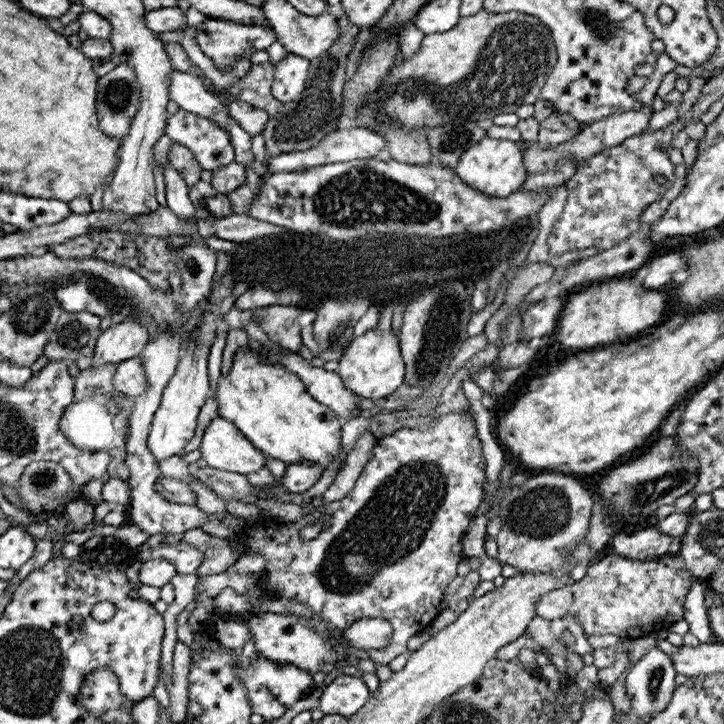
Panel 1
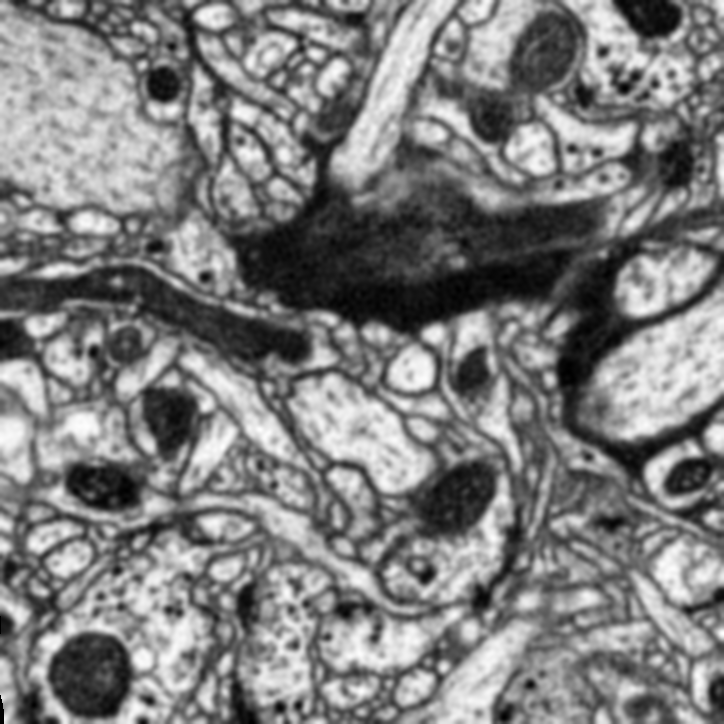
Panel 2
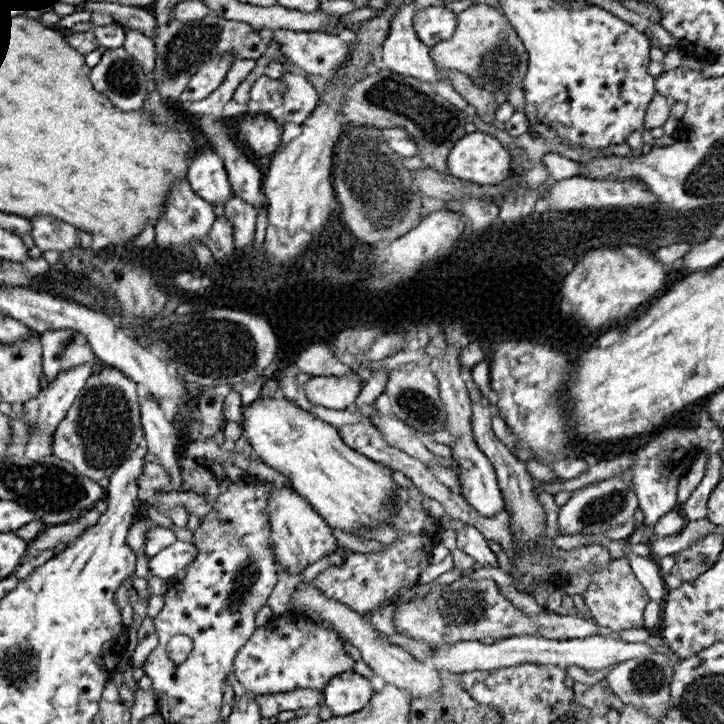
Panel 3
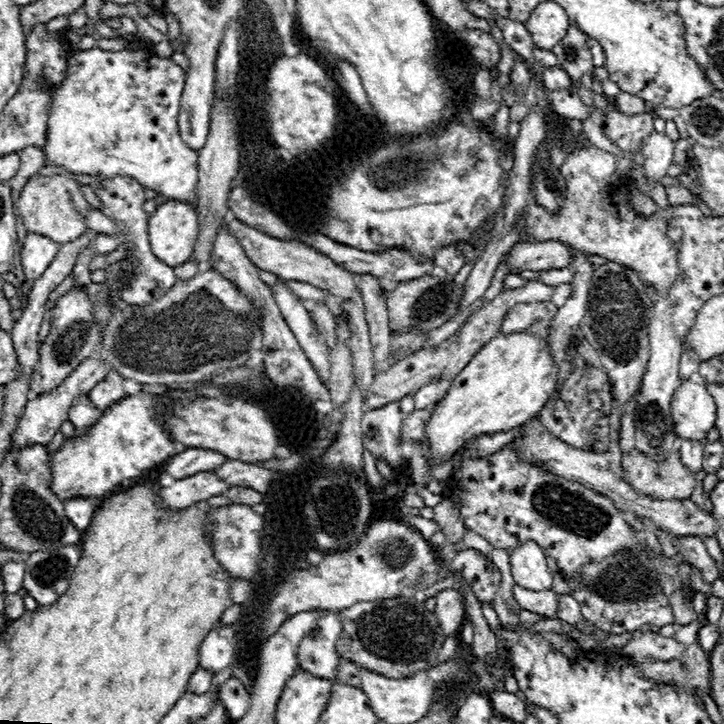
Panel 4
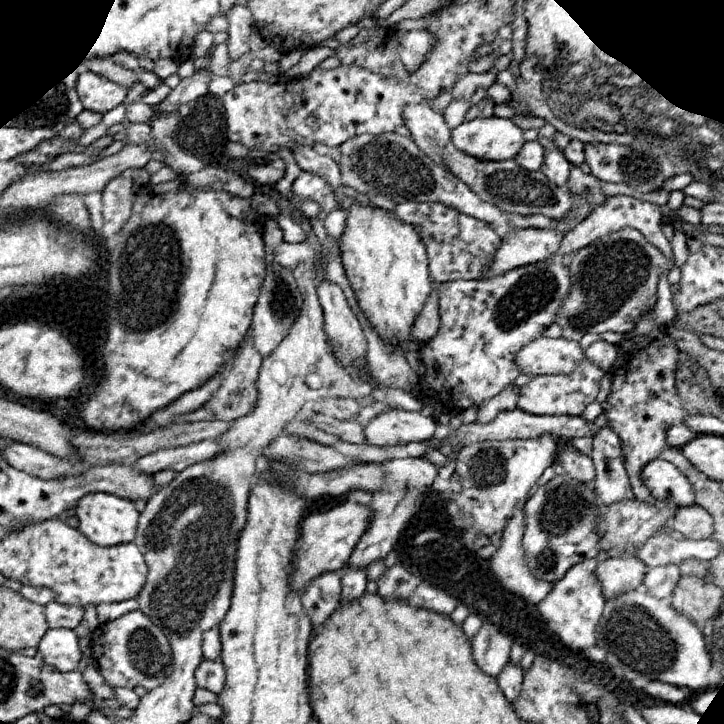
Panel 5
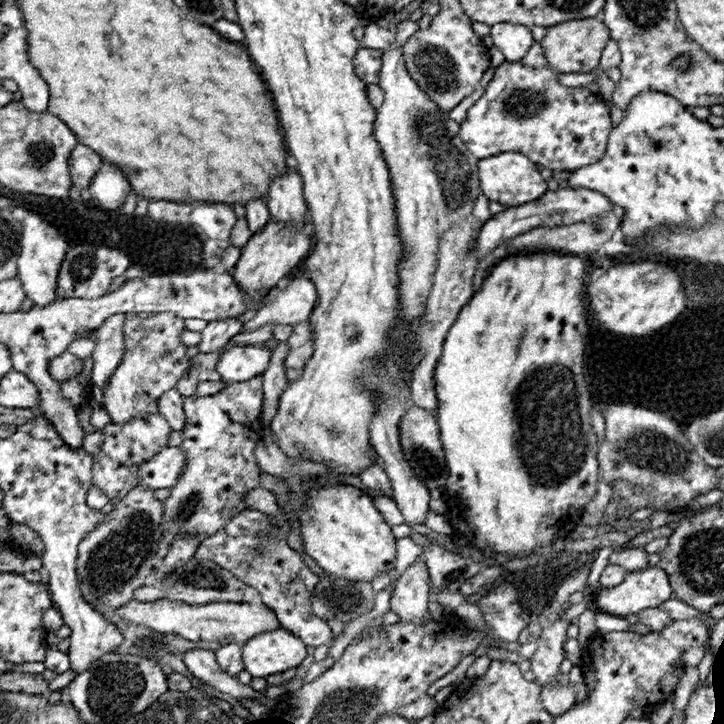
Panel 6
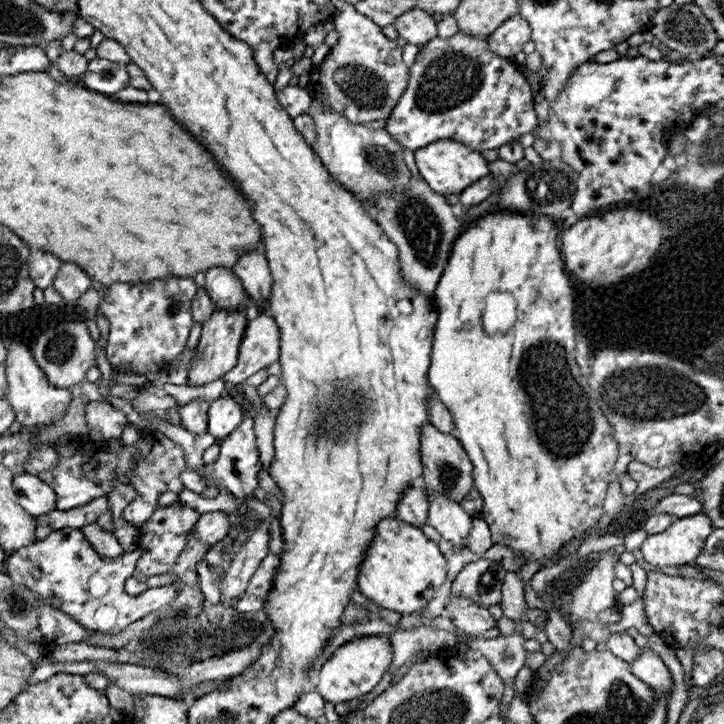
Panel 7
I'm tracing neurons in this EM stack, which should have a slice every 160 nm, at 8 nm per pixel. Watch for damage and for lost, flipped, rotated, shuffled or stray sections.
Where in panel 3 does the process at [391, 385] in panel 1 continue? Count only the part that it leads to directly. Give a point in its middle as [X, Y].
[339, 393]

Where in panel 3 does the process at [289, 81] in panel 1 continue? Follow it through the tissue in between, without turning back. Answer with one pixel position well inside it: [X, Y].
[301, 98]

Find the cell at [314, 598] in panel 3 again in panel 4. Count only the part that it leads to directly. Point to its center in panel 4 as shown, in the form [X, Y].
[722, 323]

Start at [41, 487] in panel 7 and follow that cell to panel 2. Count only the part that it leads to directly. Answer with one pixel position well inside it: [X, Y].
[42, 538]

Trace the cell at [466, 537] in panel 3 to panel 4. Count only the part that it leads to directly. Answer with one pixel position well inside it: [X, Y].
[406, 377]

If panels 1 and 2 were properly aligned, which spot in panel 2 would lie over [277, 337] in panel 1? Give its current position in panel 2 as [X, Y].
[331, 331]

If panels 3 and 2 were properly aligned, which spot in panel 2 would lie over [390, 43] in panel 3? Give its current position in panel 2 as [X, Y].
[431, 32]

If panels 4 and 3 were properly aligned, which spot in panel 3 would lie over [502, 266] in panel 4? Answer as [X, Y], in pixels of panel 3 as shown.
[473, 490]

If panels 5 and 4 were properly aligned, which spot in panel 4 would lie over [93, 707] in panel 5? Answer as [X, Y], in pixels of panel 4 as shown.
[4, 314]

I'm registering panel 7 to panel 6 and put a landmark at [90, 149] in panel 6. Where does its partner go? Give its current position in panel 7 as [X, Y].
[43, 246]

